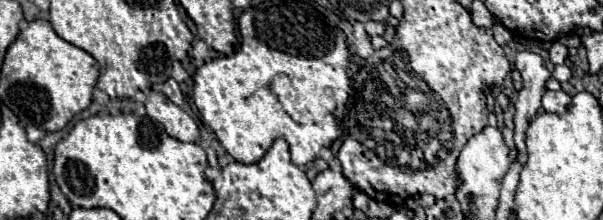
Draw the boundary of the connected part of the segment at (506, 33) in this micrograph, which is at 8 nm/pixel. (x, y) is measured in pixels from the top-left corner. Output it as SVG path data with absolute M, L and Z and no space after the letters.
M496 22L496 24L492 24L492 26L490 26L490 30L494 32L494 38L496 38L496 42L498 42L500 46L504 46L504 44L512 38L512 32L510 32L508 28L504 28L502 24L498 24L498 22Z

